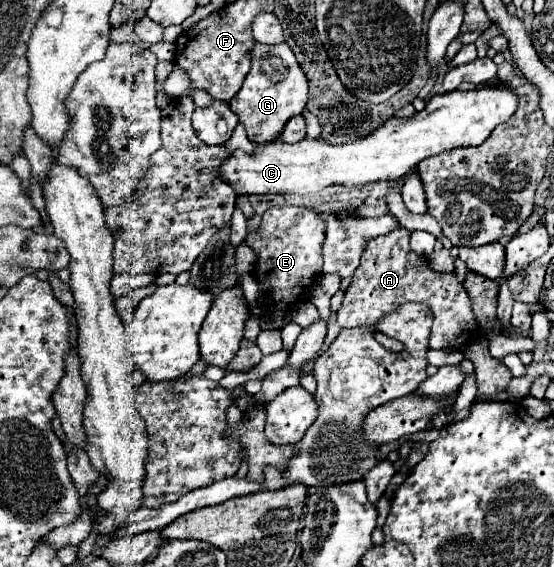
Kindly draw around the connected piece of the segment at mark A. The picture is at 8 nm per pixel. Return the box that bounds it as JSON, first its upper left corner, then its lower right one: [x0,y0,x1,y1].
[337,230,479,350]

